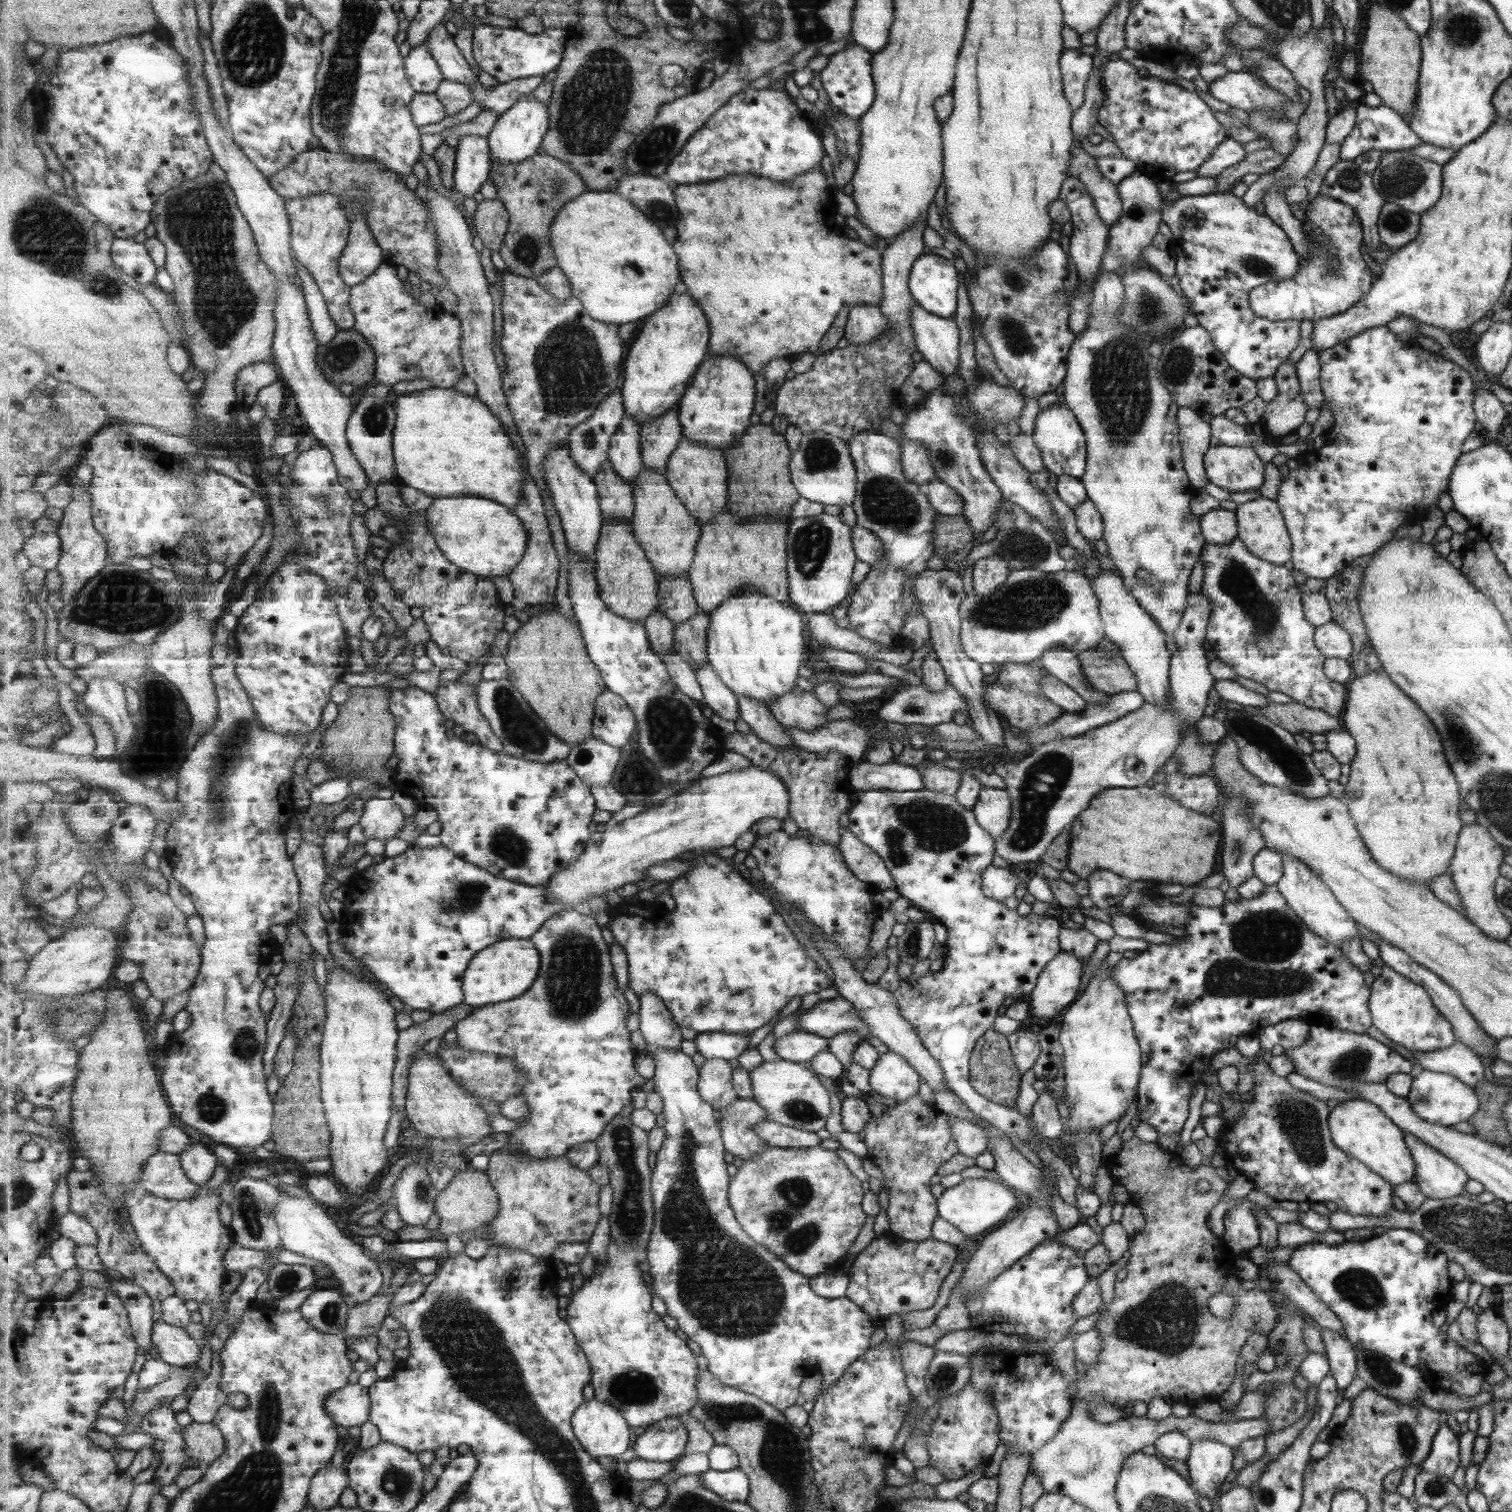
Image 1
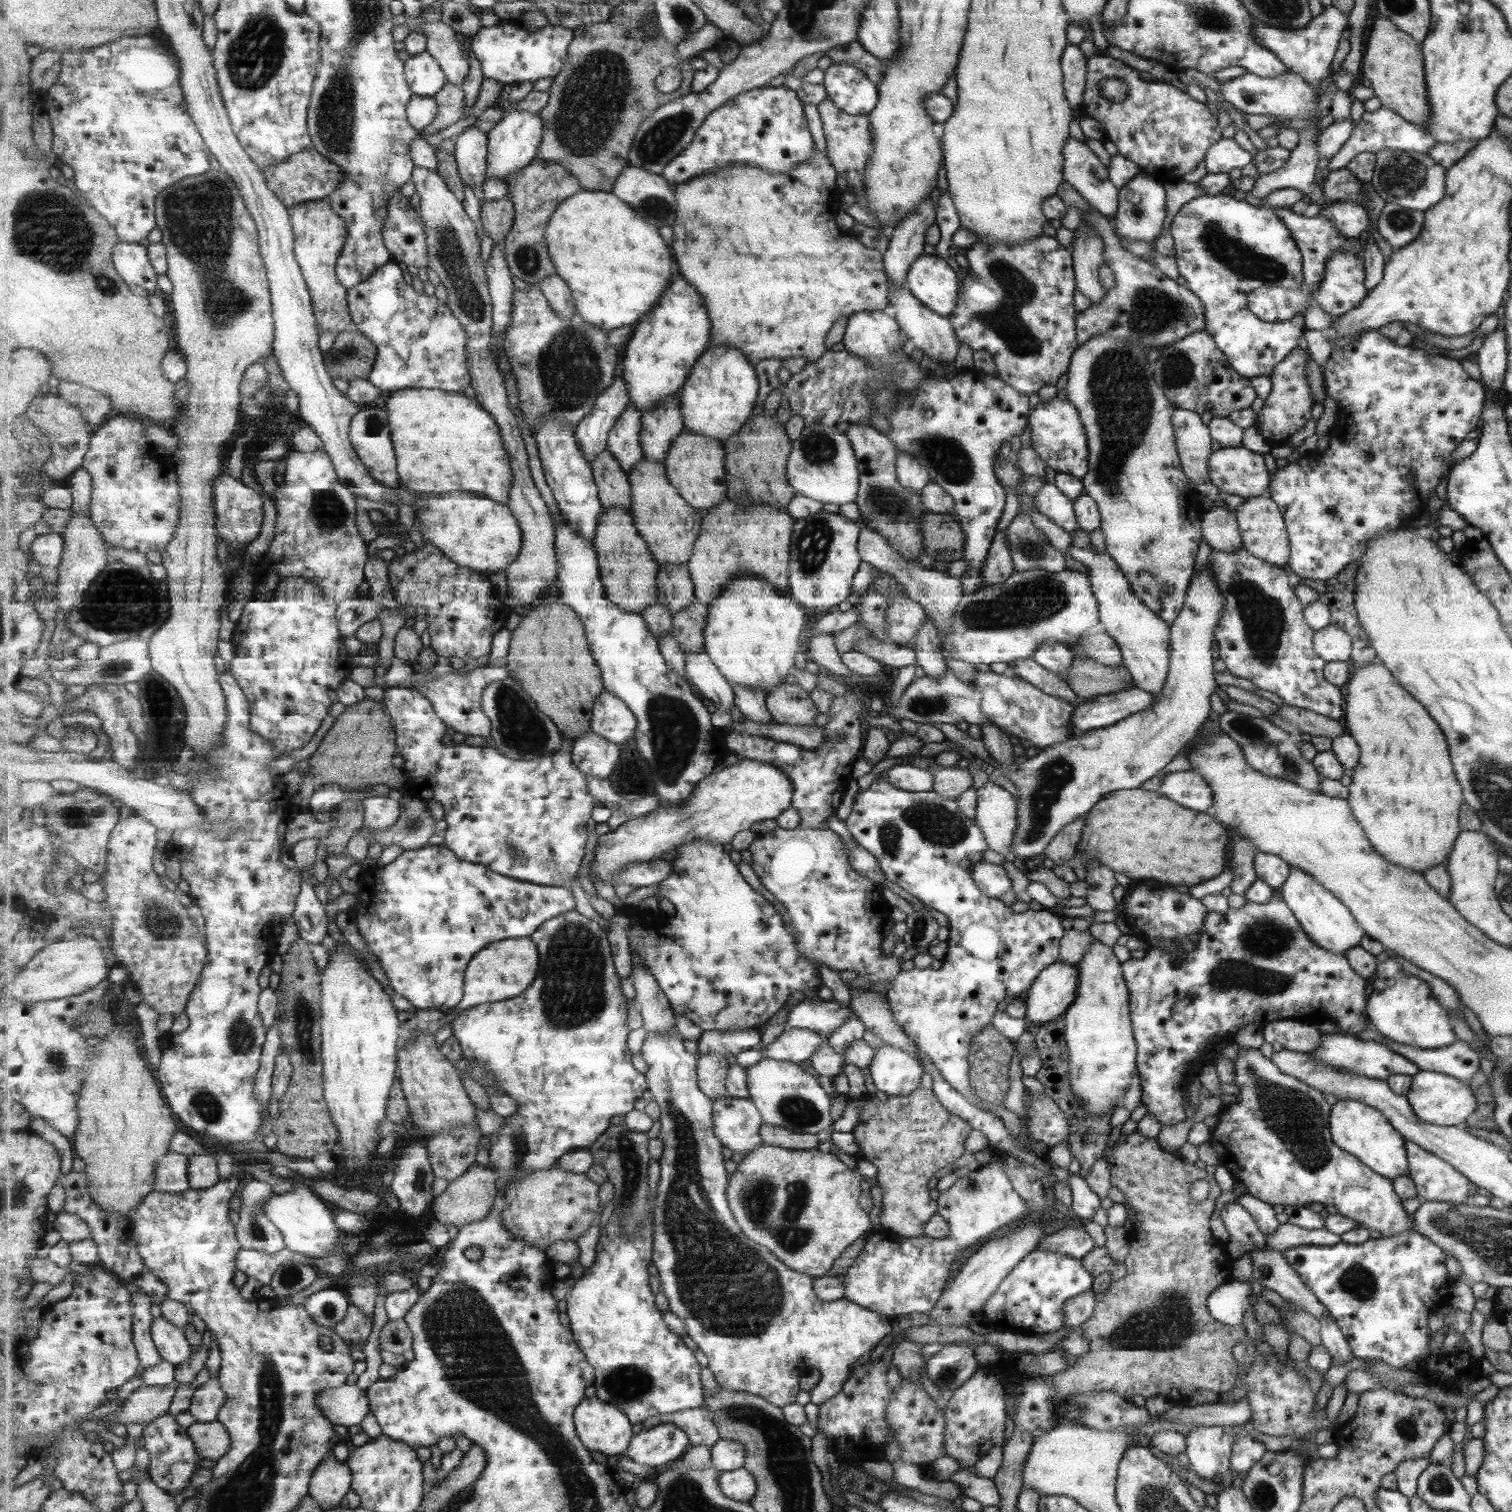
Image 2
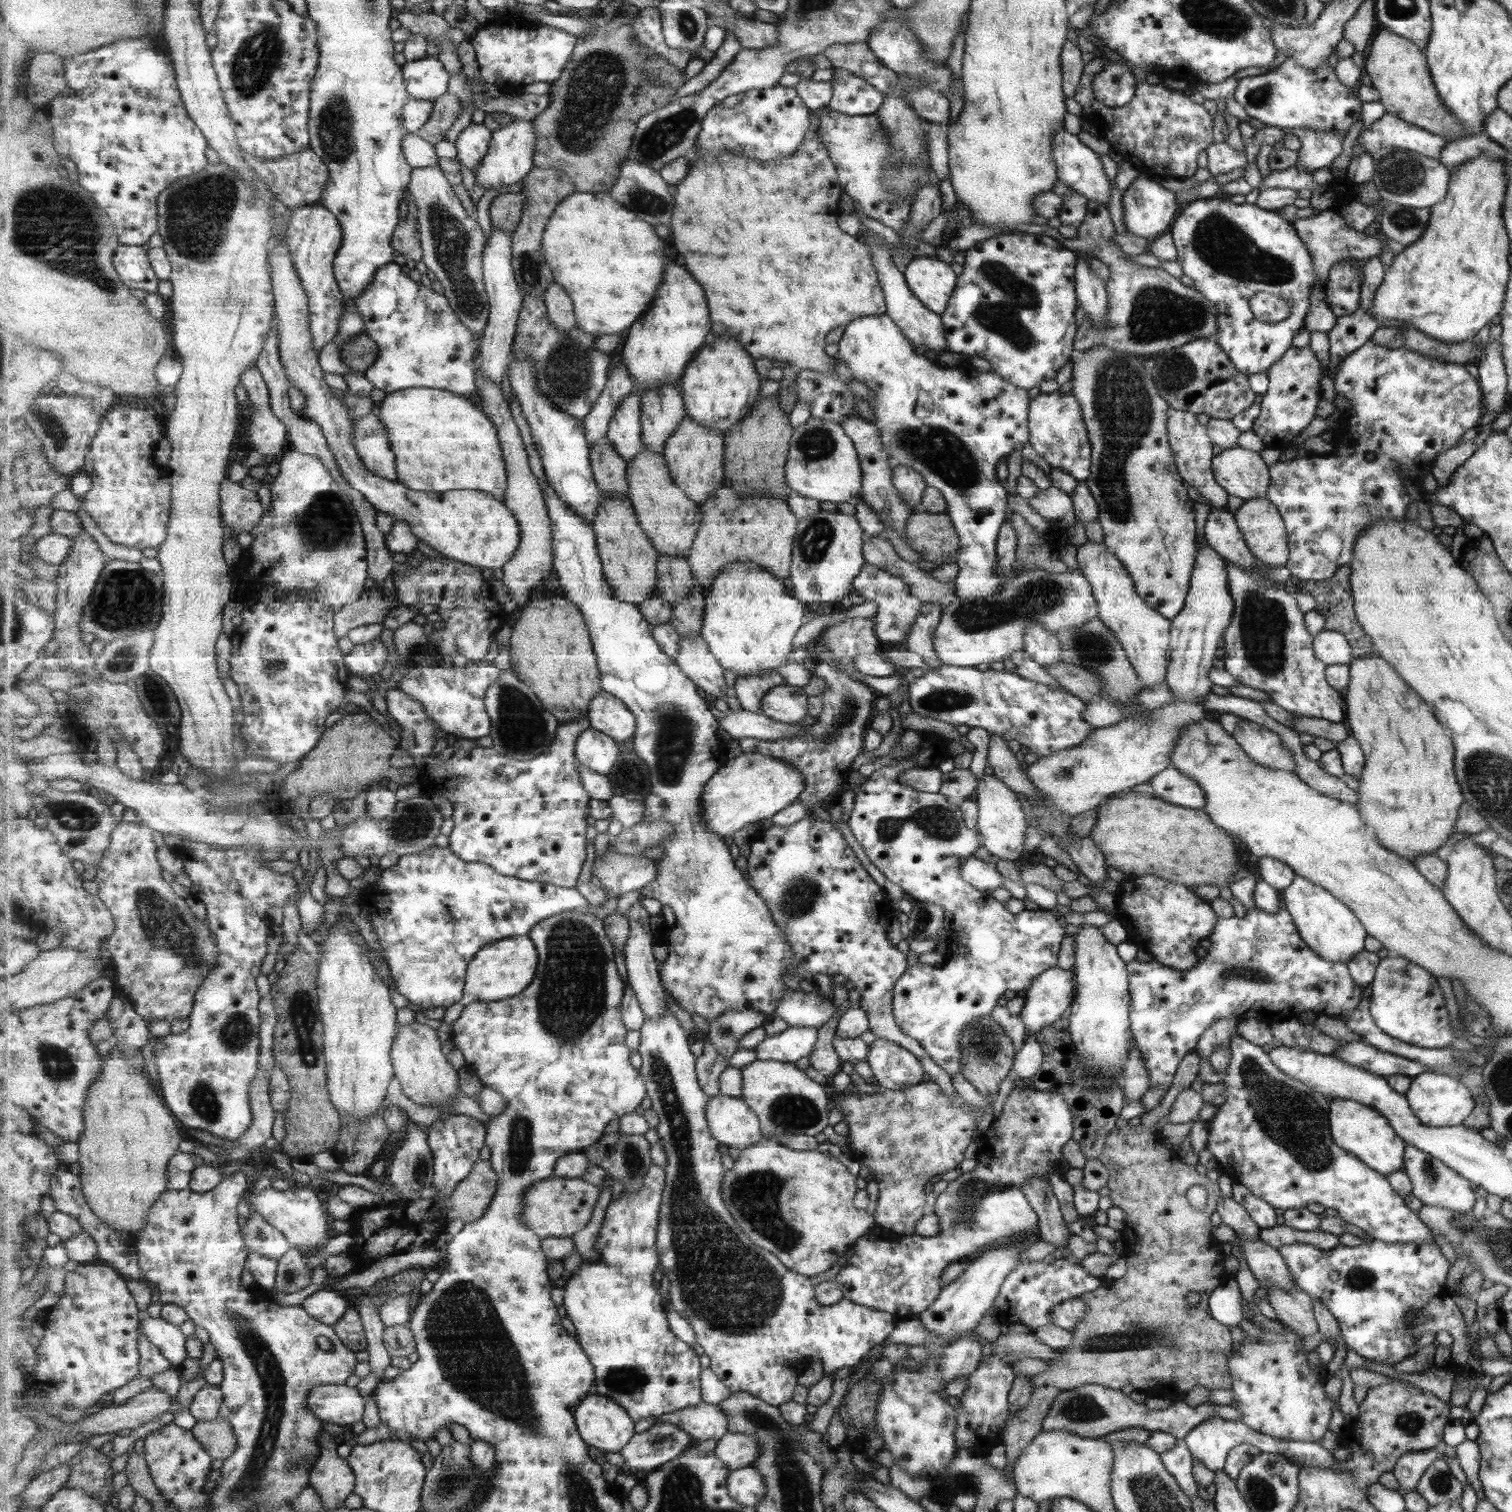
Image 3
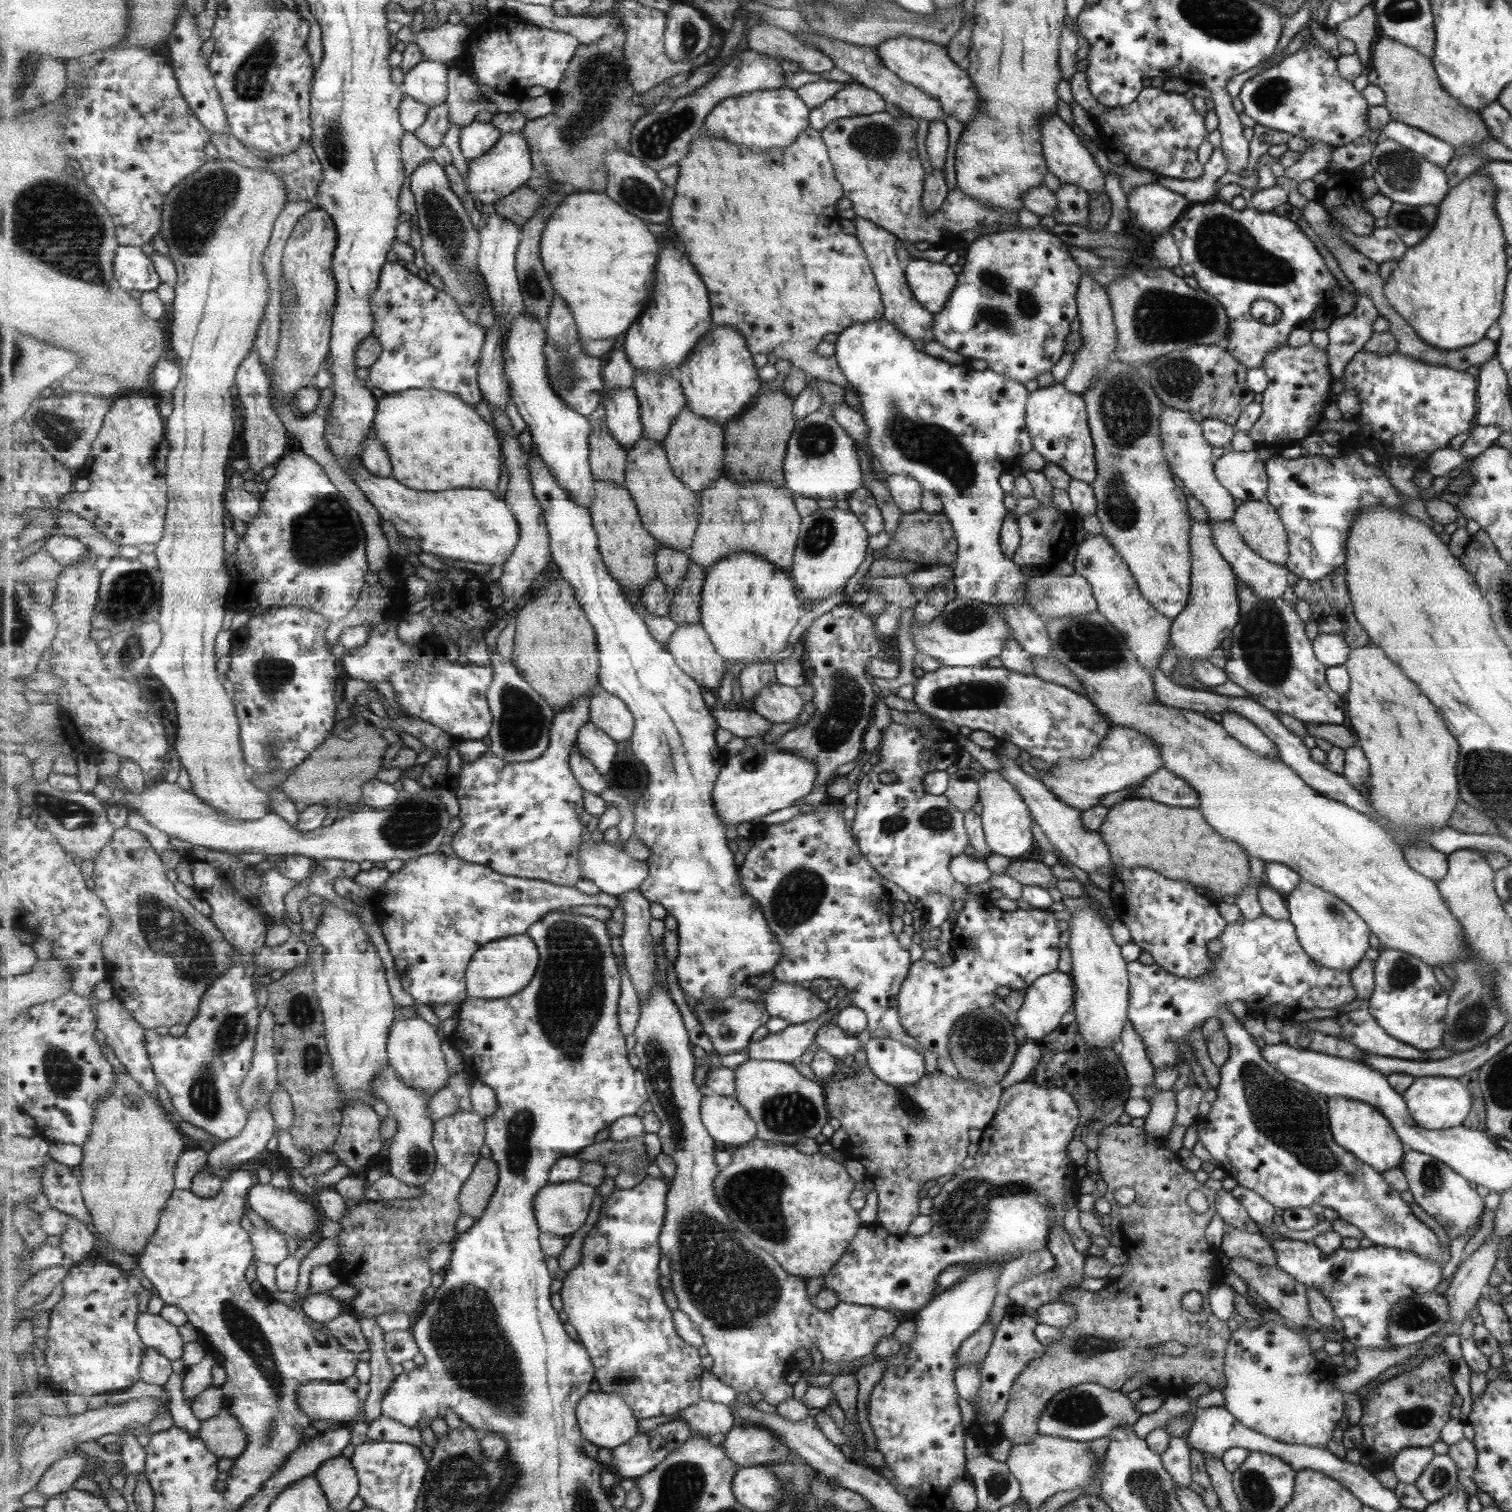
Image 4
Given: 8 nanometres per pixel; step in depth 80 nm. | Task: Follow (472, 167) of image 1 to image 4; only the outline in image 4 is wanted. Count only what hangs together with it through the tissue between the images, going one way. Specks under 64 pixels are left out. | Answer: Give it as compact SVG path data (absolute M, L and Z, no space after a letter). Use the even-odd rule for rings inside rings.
M473 121L462 128L460 135L460 150L467 162L473 158L479 158L487 154L499 137L503 134L496 126L490 123Z

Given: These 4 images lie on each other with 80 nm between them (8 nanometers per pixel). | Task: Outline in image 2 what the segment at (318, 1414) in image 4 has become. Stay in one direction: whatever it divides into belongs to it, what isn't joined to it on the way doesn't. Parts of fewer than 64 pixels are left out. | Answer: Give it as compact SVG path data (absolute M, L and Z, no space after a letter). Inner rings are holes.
M351 1384L326 1388L320 1392L317 1405L327 1420L345 1427L361 1425L371 1413L367 1390Z

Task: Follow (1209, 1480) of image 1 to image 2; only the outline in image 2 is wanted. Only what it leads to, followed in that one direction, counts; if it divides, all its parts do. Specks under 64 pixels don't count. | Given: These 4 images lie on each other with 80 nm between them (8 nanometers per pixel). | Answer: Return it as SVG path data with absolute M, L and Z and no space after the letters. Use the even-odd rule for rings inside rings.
M1229 1426L1195 1427L1185 1436L1186 1454L1191 1470L1201 1480L1212 1480L1230 1467L1231 1445L1237 1438Z

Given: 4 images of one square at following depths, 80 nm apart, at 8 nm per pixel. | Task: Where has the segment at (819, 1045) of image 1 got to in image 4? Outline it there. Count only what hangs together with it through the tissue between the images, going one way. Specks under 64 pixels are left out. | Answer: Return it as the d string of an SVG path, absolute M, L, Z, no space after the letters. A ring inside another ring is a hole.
M818 1017L805 1024L790 1024L783 1031L771 1033L767 1038L751 1042L747 1052L753 1060L774 1060L789 1064L797 1062L813 1044L815 1033L825 1019Z

